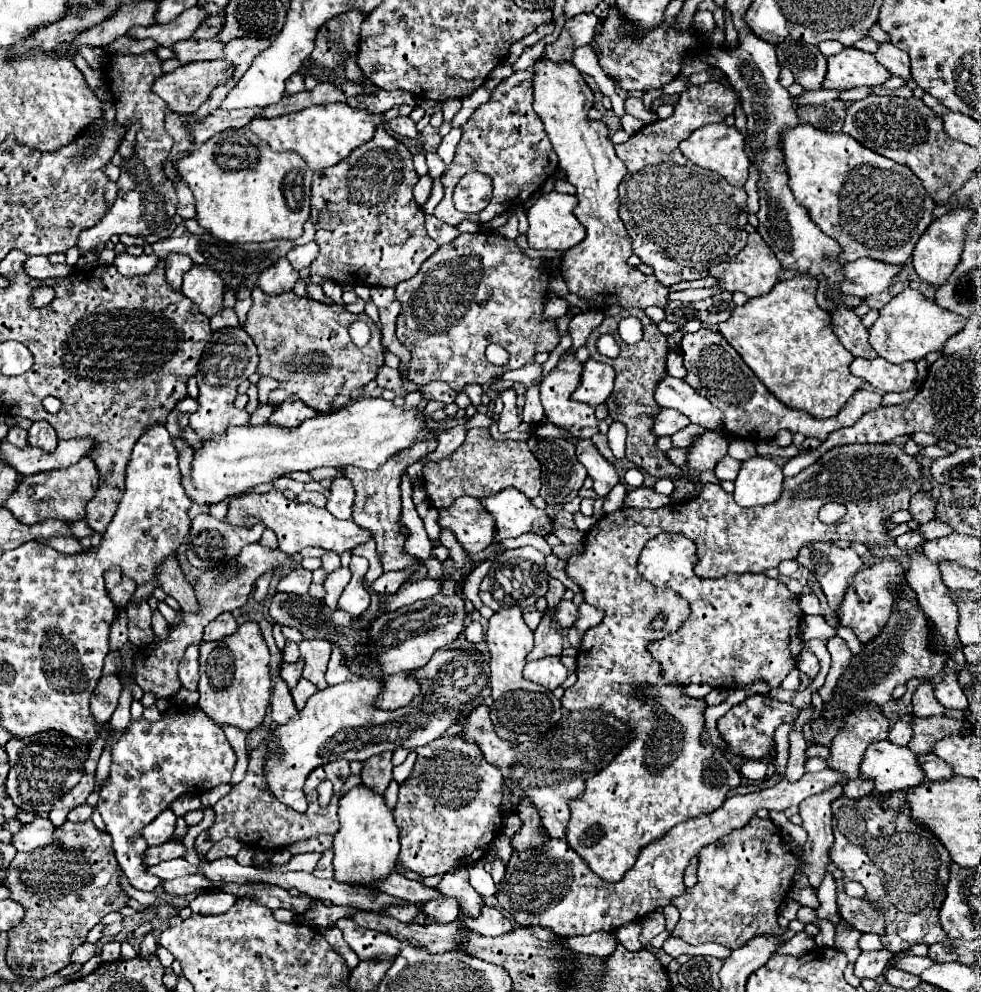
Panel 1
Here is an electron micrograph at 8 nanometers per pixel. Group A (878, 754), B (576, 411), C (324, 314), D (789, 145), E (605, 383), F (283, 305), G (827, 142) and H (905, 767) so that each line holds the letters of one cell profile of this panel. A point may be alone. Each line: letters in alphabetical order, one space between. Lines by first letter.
A H
B
C F
D G
E

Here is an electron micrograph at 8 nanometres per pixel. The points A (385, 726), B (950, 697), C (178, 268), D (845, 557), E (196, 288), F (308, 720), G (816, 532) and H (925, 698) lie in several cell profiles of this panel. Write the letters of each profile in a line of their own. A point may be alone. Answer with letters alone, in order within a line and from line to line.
A F
B
C
D
E
G
H

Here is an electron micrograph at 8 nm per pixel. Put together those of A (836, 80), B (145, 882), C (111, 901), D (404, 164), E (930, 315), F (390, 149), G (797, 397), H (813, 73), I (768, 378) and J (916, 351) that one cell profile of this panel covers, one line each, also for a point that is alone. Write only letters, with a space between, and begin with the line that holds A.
A
B
C
D F
E J
G I
H

